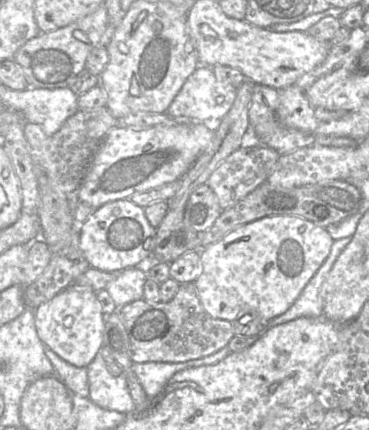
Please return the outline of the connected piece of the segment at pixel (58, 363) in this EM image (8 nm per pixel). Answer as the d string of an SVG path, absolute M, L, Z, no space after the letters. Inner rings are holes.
M43 344L44 353L55 369L56 376L63 382L72 394L89 397L89 383L87 367L76 367L61 359L46 344Z

